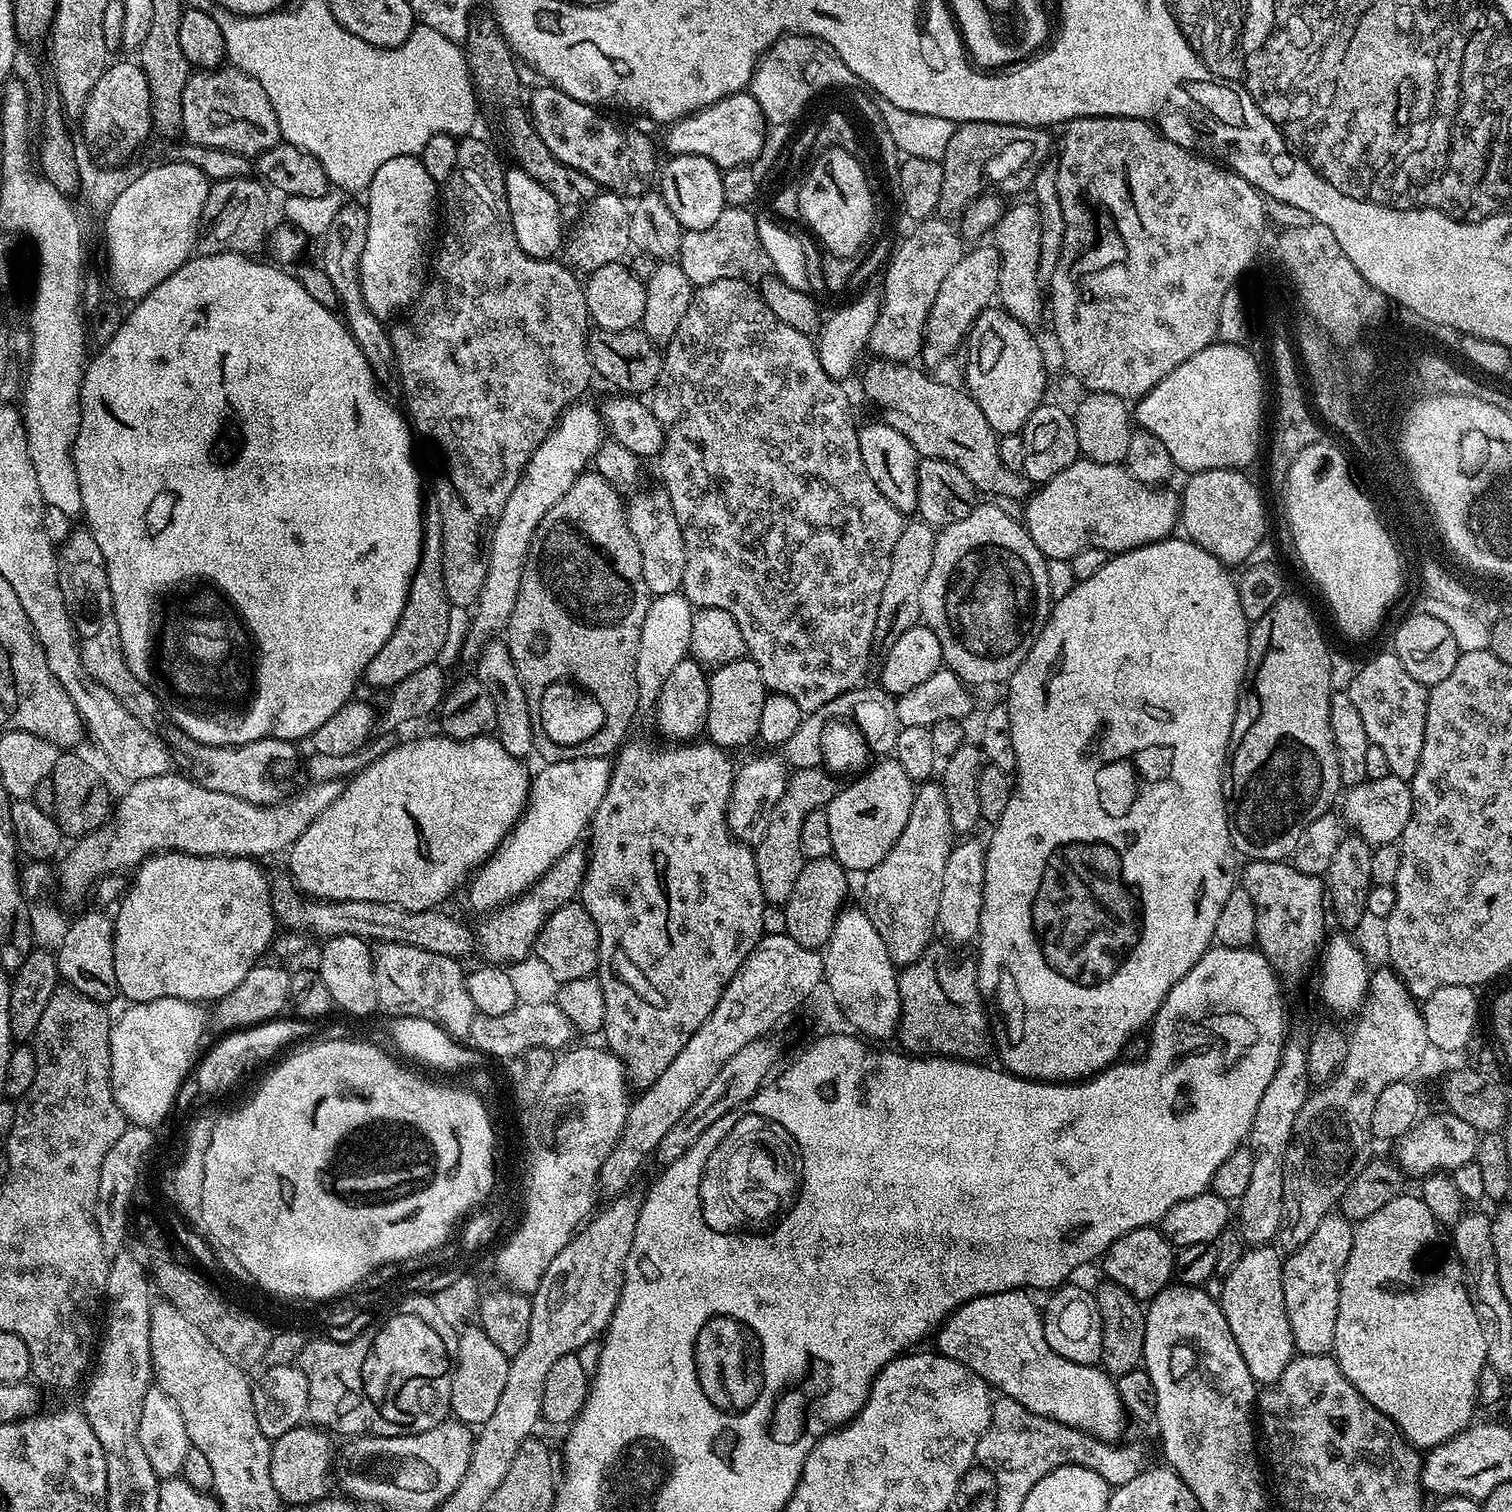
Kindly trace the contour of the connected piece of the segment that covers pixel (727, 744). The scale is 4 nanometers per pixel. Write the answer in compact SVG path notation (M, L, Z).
M751 658L735 660L715 669L708 676L708 722L706 736L711 743L725 750L744 748L758 737L758 721L762 702L769 695L762 682L762 670Z

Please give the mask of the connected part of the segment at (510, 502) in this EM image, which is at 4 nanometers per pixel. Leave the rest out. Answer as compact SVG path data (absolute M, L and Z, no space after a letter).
M576 402L571 406L565 408L564 415L560 417L556 422L556 427L552 429L551 434L544 439L541 444L538 446L538 450L534 450L534 454L530 458L530 462L526 467L524 467L523 474L518 478L518 486L514 486L514 490L510 490L510 498L506 498L506 506L502 506L500 511L500 516L496 520L496 525L492 527L492 538L488 541L488 565L486 566L486 582L482 586L482 594L479 595L479 598L474 606L473 614L471 615L470 629L468 629L468 634L466 636L466 641L462 649L463 657L468 657L475 659L479 652L484 648L485 644L497 634L500 633L507 627L510 614L513 613L514 604L517 602L518 598L518 586L522 582L522 570L524 569L524 559L528 556L528 551L530 550L530 542L534 538L536 533L536 527L542 522L542 518L546 518L546 514L554 506L554 502L558 502L558 498L562 498L562 494L566 494L566 490L570 490L570 486L574 486L574 482L578 479L581 472L585 471L593 463L596 451L598 446L605 439L606 436L606 425L602 419L601 413L598 411L597 405L596 408L592 404L584 404L585 402Z

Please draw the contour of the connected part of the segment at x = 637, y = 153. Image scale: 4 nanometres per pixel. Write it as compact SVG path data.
M547 82L541 85L541 88L533 90L529 100L527 97L526 111L538 138L546 142L550 154L554 154L558 162L566 162L566 166L586 174L586 178L590 178L593 185L609 192L615 192L623 198L643 196L653 187L658 176L658 160L656 164L656 148L646 133L639 132L638 129L631 128L628 124L619 124L618 121L611 120L608 116L603 116L600 113L603 111L599 107L578 102L578 98L570 98L570 94L566 94L561 88L554 88Z

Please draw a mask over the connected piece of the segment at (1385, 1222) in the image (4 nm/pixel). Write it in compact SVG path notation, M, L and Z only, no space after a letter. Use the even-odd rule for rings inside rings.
M1399 1194L1386 1206L1377 1210L1370 1217L1359 1221L1355 1225L1352 1234L1352 1249L1350 1258L1346 1258L1346 1266L1340 1272L1340 1289L1338 1290L1338 1318L1334 1326L1334 1342L1332 1352L1337 1366L1342 1374L1360 1391L1362 1398L1370 1402L1379 1412L1386 1414L1396 1423L1396 1429L1400 1435L1417 1450L1429 1450L1454 1438L1455 1435L1473 1423L1472 1411L1478 1408L1476 1398L1476 1383L1482 1374L1482 1370L1488 1363L1486 1354L1486 1338L1482 1335L1482 1322L1478 1322L1478 1314L1472 1305L1472 1299L1468 1293L1468 1285L1464 1278L1464 1271L1455 1255L1448 1254L1444 1257L1436 1247L1440 1244L1442 1227L1426 1202L1419 1195L1405 1196Z

